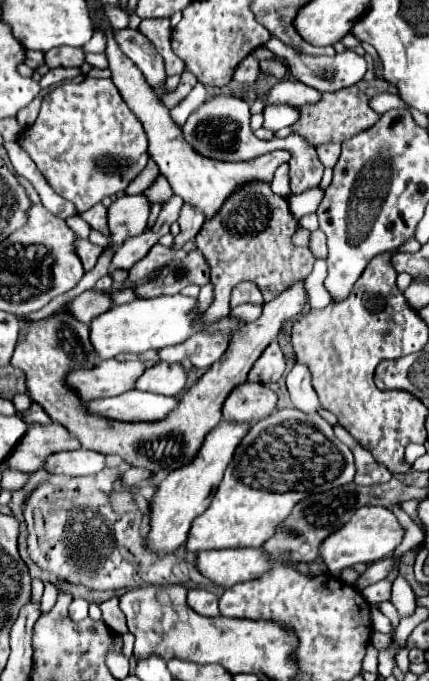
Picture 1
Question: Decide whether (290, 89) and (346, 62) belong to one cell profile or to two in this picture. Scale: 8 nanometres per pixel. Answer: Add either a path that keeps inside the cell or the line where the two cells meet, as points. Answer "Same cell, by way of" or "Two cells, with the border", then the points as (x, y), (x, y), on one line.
Two cells, with the border (293, 79), (322, 93)

